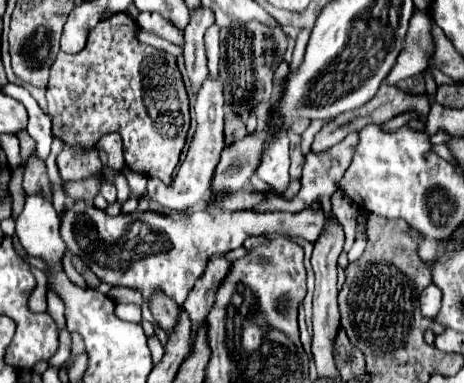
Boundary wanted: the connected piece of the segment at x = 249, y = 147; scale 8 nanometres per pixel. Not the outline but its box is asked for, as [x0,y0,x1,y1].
[212,124,274,194]

